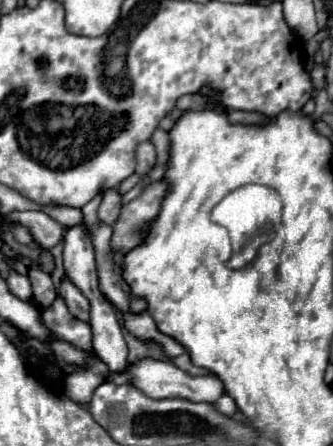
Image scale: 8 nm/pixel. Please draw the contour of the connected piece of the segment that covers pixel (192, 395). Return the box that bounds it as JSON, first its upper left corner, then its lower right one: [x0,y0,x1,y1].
[107,359,223,403]

